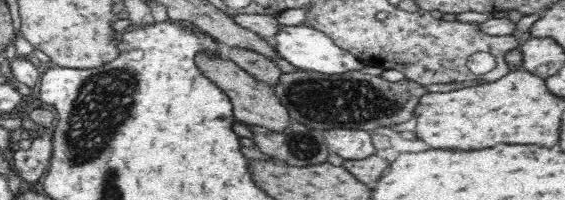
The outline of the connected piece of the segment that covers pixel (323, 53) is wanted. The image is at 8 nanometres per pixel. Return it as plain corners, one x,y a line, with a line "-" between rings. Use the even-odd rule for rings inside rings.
306,23
297,27
279,25
275,36
271,36
268,43
273,47
278,58
284,59
299,70
322,71
333,74
349,70
361,70
365,67
351,53
335,45
325,33
309,27

